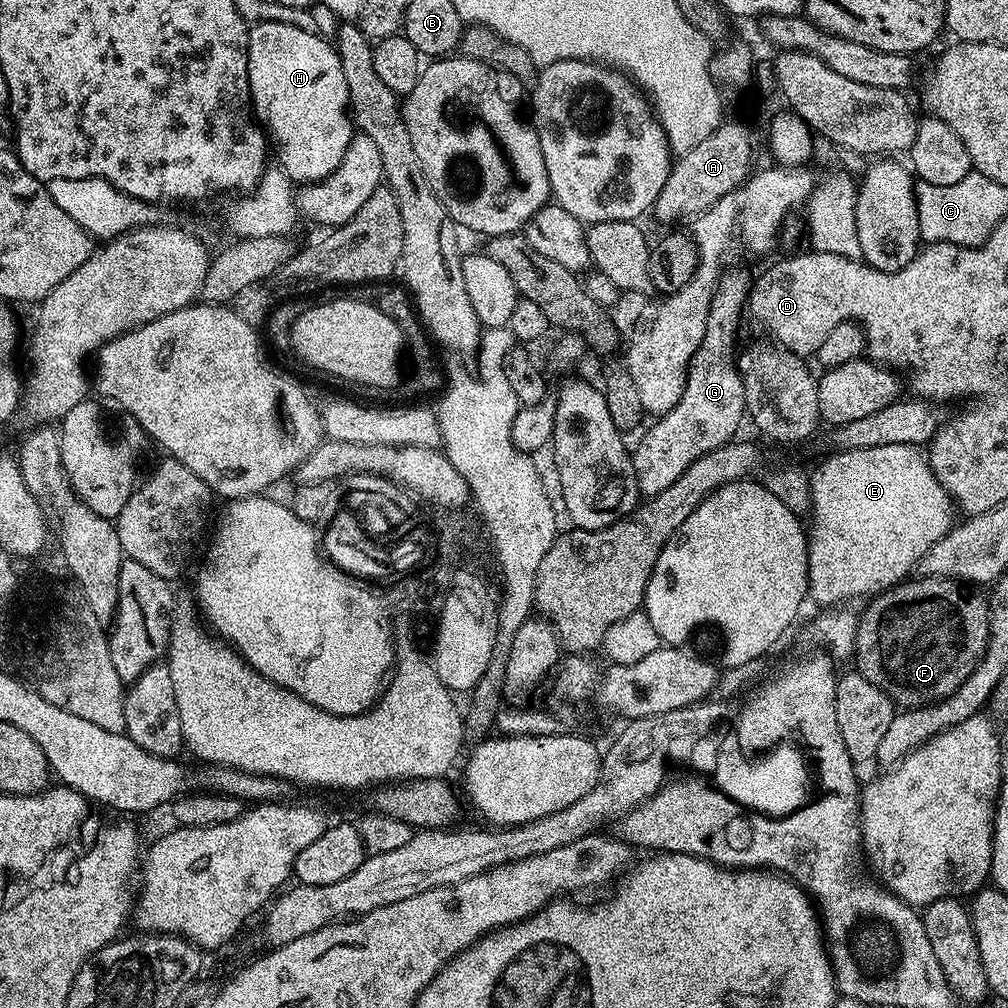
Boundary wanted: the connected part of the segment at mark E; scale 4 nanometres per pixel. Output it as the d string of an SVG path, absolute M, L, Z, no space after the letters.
M891 444L890 446L874 446L870 450L850 450L849 452L833 451L832 456L828 456L820 464L820 469L811 473L812 481L812 528L807 529L808 538L808 596L816 599L820 606L840 606L845 602L852 602L855 596L871 597L878 592L884 592L891 588L893 584L899 584L909 575L910 570L915 569L922 554L938 542L953 527L952 512L954 505L952 499L948 497L944 488L938 482L936 475L932 473L932 467L928 464L927 455L919 447L910 444Z

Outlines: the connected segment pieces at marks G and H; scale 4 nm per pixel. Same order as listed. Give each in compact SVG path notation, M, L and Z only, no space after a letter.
M729 267L723 272L716 284L706 318L706 334L688 363L688 377L682 390L682 398L671 410L652 422L656 424L645 430L644 437L637 442L636 449L632 452L632 472L636 475L636 488L641 492L641 497L647 498L666 490L688 469L690 462L718 446L729 443L737 435L735 432L739 430L740 423L745 423L744 383L737 361L731 356L731 352L736 344L736 331L740 328L740 315L745 315L748 293L754 280L751 275L748 277L746 269L736 267Z
M262 22L253 24L248 29L248 85L252 95L252 111L255 119L262 125L265 133L270 137L274 145L274 156L278 159L279 167L284 169L284 173L292 182L315 182L324 180L335 168L342 162L346 154L348 144L352 141L354 135L354 125L348 107L348 91L346 90L346 77L342 75L342 62L338 58L335 47L328 44L316 32L307 32L298 30L298 26L286 26L286 22Z

